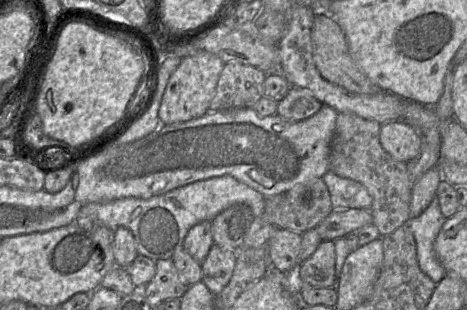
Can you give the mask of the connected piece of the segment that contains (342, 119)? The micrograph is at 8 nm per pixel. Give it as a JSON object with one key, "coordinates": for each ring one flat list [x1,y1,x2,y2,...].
{"coordinates":[[338,113,330,144,329,171,339,177,358,181,366,187,372,197,372,224,378,228,381,236,385,236,410,219,414,182,408,176,407,163,395,160,381,146,380,128,381,124,374,120,350,113]]}

